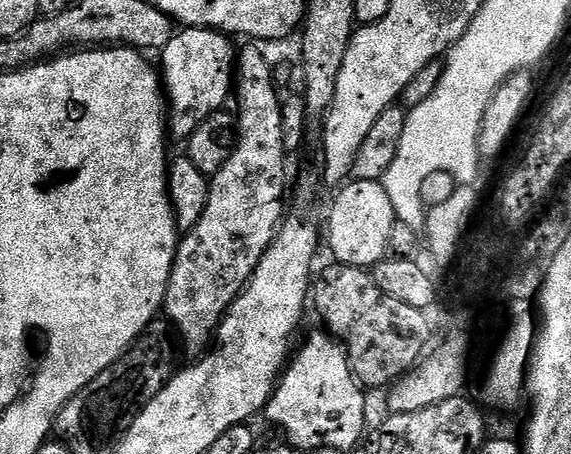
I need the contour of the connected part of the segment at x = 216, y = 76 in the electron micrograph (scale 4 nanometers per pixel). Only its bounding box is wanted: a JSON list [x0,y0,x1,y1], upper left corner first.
[160,27,236,139]

